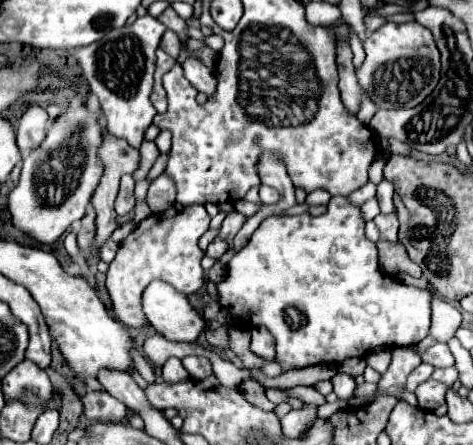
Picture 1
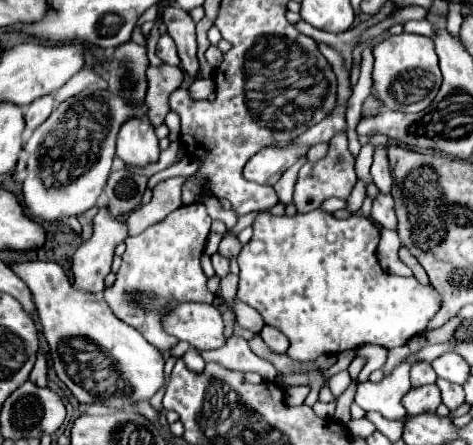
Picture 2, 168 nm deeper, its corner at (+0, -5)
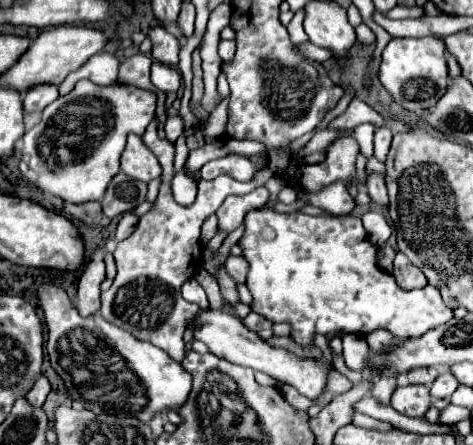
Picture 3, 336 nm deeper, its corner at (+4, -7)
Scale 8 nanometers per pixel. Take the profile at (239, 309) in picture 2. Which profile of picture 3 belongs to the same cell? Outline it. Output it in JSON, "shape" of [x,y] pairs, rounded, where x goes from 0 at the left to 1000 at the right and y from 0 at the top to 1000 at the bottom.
{"shape":[[[531,701],[522,715],[514,715],[514,728],[526,733],[526,737],[539,737],[539,742],[548,742],[548,737],[573,737],[577,733],[573,719],[564,719],[560,710],[548,710],[543,701]]]}

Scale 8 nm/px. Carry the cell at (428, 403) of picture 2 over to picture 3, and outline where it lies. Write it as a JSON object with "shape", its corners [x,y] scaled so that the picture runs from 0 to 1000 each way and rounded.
{"shape":[[[865,863],[856,872],[839,872],[827,890],[827,917],[856,935],[894,935],[911,912],[907,867],[877,867]]]}

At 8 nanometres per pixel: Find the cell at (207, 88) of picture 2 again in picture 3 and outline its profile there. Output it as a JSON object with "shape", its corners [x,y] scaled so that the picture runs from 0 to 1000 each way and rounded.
{"shape":[[[383,261],[353,265],[349,297],[353,297],[353,310],[357,310],[362,319],[370,319],[370,315],[374,315],[374,310],[387,301],[387,270],[383,270]]]}

